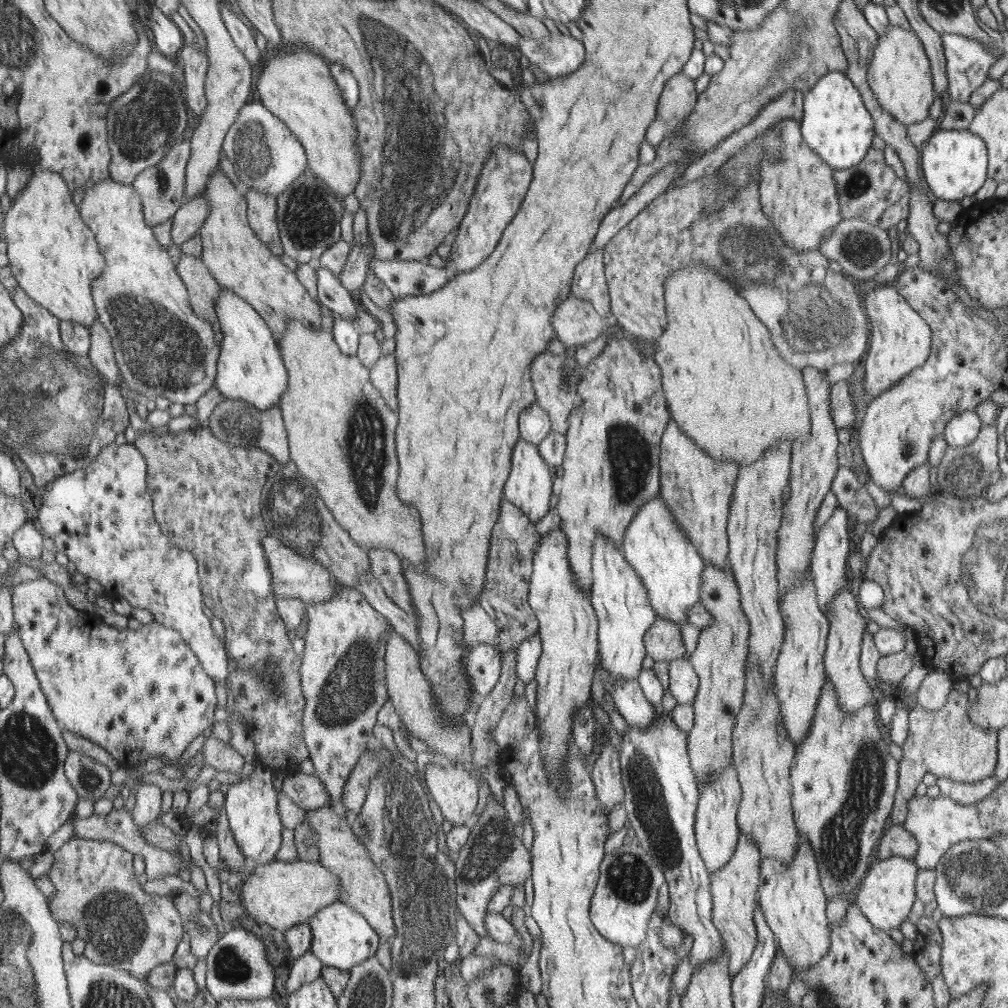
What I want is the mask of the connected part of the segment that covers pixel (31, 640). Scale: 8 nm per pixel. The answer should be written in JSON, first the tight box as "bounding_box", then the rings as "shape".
{"bounding_box":[12,577,218,768],"shape":[[[43,577],[18,583],[12,591],[13,615],[14,622],[18,624],[18,636],[20,636],[24,648],[30,655],[32,666],[39,677],[40,686],[43,689],[43,693],[47,695],[47,702],[51,705],[51,710],[54,712],[59,725],[63,729],[79,734],[83,738],[103,747],[110,756],[114,757],[114,760],[118,760],[126,768],[138,767],[157,756],[166,756],[173,761],[181,758],[186,748],[190,746],[190,742],[196,736],[200,736],[208,726],[212,725],[212,720],[214,720],[214,712],[216,712],[218,704],[216,704],[216,690],[214,690],[212,676],[202,670],[202,663],[199,658],[196,657],[188,643],[174,629],[161,625],[156,620],[144,624],[138,630],[132,630],[129,627],[122,629],[112,628],[112,625],[102,623],[102,619],[98,618],[96,614],[82,614],[82,612],[70,608],[66,604],[66,596],[64,596],[62,589],[62,586],[58,586],[48,578]]]}

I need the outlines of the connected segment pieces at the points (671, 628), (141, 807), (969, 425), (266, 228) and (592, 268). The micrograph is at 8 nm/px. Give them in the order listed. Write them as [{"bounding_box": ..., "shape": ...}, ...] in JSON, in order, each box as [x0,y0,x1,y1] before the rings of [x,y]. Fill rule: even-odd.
[{"bounding_box":[644,618,686,661],"shape":[[[662,618],[656,620],[648,629],[644,642],[647,644],[648,656],[654,661],[676,660],[686,652],[682,646],[678,624]]]},{"bounding_box":[132,785,162,827],"shape":[[[138,785],[134,791],[136,803],[132,809],[132,820],[140,827],[160,820],[162,790],[156,785]]]},{"bounding_box":[943,411,982,446],"shape":[[[964,411],[948,421],[943,430],[944,439],[950,446],[969,445],[982,428],[980,415],[974,411]]]},{"bounding_box":[245,187,284,257],"shape":[[[254,187],[246,188],[245,194],[248,198],[248,222],[272,253],[281,257],[284,254],[284,248],[276,222],[277,198]]]},{"bounding_box":[571,249,613,320],"shape":[[[603,249],[591,250],[575,270],[571,295],[590,301],[596,312],[609,320],[613,314],[604,269]]]}]

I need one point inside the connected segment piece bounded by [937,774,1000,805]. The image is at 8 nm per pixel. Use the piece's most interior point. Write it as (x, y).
(966, 793)

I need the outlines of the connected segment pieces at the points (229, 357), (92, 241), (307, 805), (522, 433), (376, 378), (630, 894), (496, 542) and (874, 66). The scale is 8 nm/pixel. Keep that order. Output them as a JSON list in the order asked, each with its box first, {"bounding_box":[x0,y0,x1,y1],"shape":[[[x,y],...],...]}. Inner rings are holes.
[{"bounding_box":[216,286,288,412],"shape":[[[224,286],[220,287],[220,294],[216,298],[216,314],[223,334],[216,388],[225,398],[242,400],[260,412],[279,404],[288,386],[288,370],[267,321],[251,303]]]},{"bounding_box":[4,170,105,328],"shape":[[[35,170],[28,186],[12,201],[5,214],[4,236],[9,268],[17,284],[36,302],[47,307],[60,321],[78,322],[90,328],[98,318],[92,299],[92,282],[102,274],[105,256],[99,250],[95,233],[83,221],[82,214],[72,201],[72,192],[60,174]]]},{"bounding_box":[281,771,328,811],"shape":[[[300,771],[284,777],[281,791],[306,811],[317,810],[328,804],[328,792],[315,774]]]},{"bounding_box":[519,403,552,446],"shape":[[[538,403],[519,415],[519,436],[534,446],[539,446],[552,430],[547,412]]]},{"bounding_box":[370,354,399,411],"shape":[[[394,354],[381,355],[370,370],[371,381],[393,411],[399,407],[398,360]]]},{"bounding_box":[591,841,664,948],"shape":[[[636,841],[624,843],[604,857],[600,865],[599,888],[591,900],[591,918],[600,934],[619,946],[639,948],[646,939],[646,926],[658,902],[658,888],[664,882],[662,867]]]},{"bounding_box":[479,500,541,651],"shape":[[[508,500],[500,502],[500,516],[491,533],[488,566],[479,604],[498,627],[501,651],[516,650],[526,638],[539,633],[539,620],[528,603],[533,558],[541,544],[541,535],[516,506]]]},{"bounding_box":[867,24,935,127],"shape":[[[890,24],[886,33],[878,37],[867,80],[880,106],[904,127],[929,117],[928,110],[935,98],[932,70],[924,46],[912,28],[906,31]]]}]

